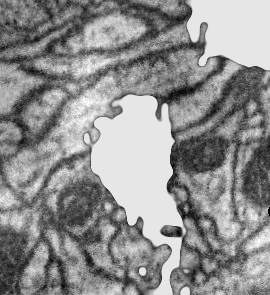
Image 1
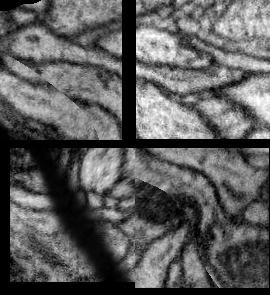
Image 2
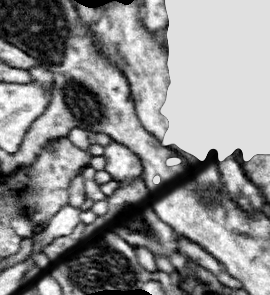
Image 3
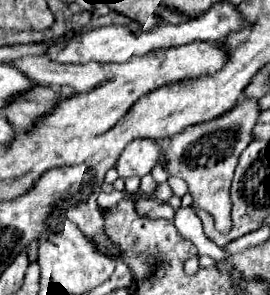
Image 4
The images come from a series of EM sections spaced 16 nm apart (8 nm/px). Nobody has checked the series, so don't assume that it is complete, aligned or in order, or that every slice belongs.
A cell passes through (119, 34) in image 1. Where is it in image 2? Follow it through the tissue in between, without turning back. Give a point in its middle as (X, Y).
(152, 46)

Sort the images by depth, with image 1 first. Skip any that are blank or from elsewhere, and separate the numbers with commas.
1, 2, 4, 3

